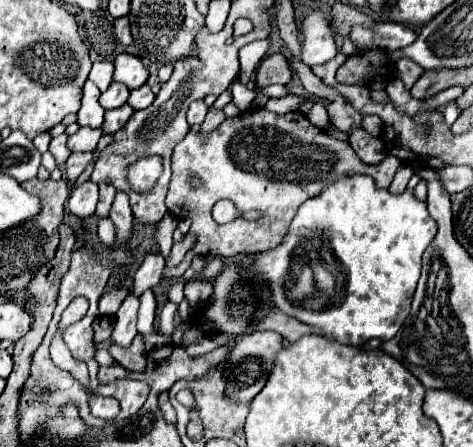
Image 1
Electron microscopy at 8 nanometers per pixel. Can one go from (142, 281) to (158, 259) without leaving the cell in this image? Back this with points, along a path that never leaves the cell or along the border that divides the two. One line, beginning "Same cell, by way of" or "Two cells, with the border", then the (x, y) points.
Same cell, by way of (156, 274)

